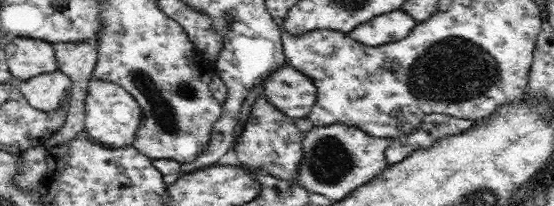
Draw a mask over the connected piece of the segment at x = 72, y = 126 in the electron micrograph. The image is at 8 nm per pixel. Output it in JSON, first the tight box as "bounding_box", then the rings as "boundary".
{"bounding_box":[44,39,98,150],"boundary":[[[87,39],[77,43],[55,43],[53,48],[55,56],[58,62],[58,69],[64,72],[66,76],[72,81],[72,87],[70,90],[69,108],[67,108],[67,118],[63,122],[63,126],[50,136],[44,145],[47,150],[50,147],[57,146],[63,142],[69,142],[69,140],[75,140],[79,136],[79,132],[85,130],[85,99],[88,91],[88,84],[93,77],[93,70],[97,62],[98,52],[98,39]]]}

